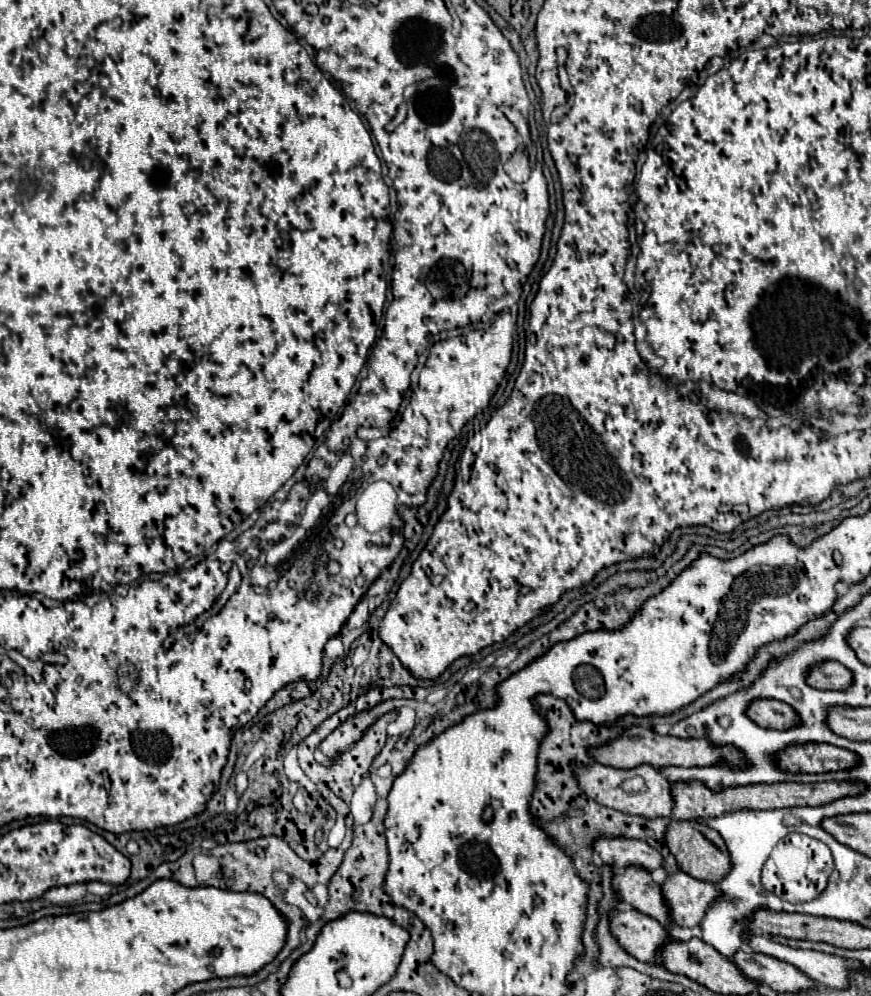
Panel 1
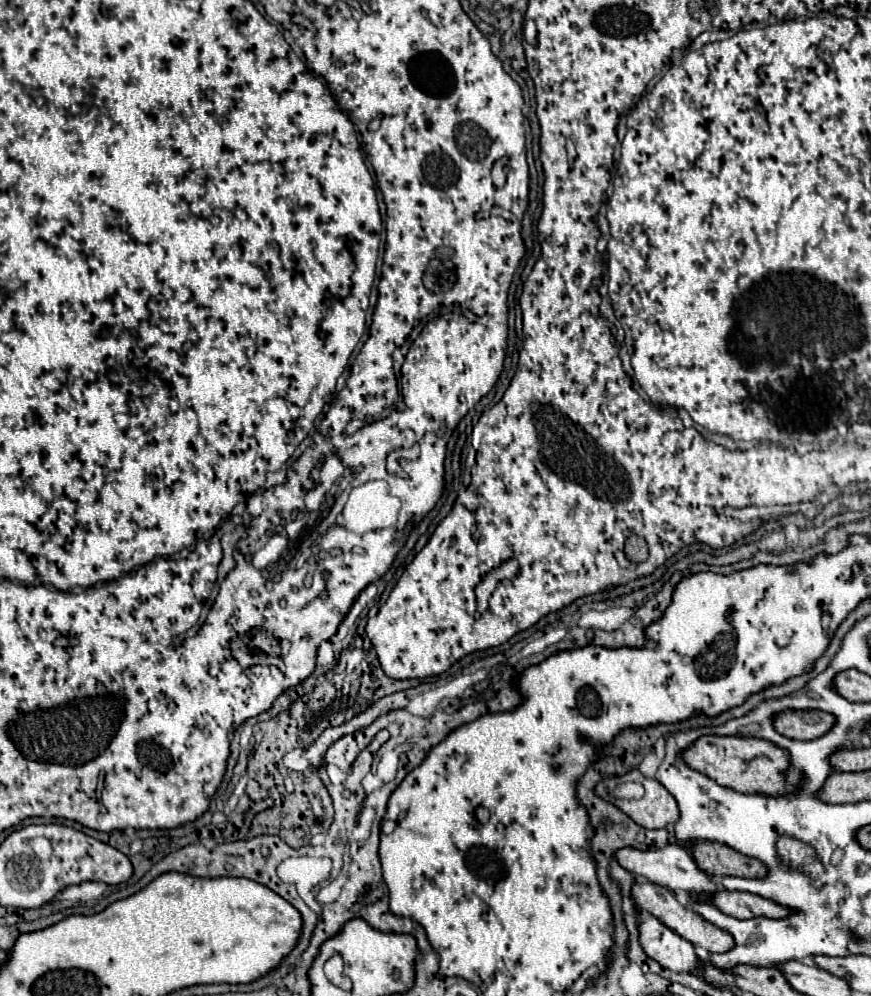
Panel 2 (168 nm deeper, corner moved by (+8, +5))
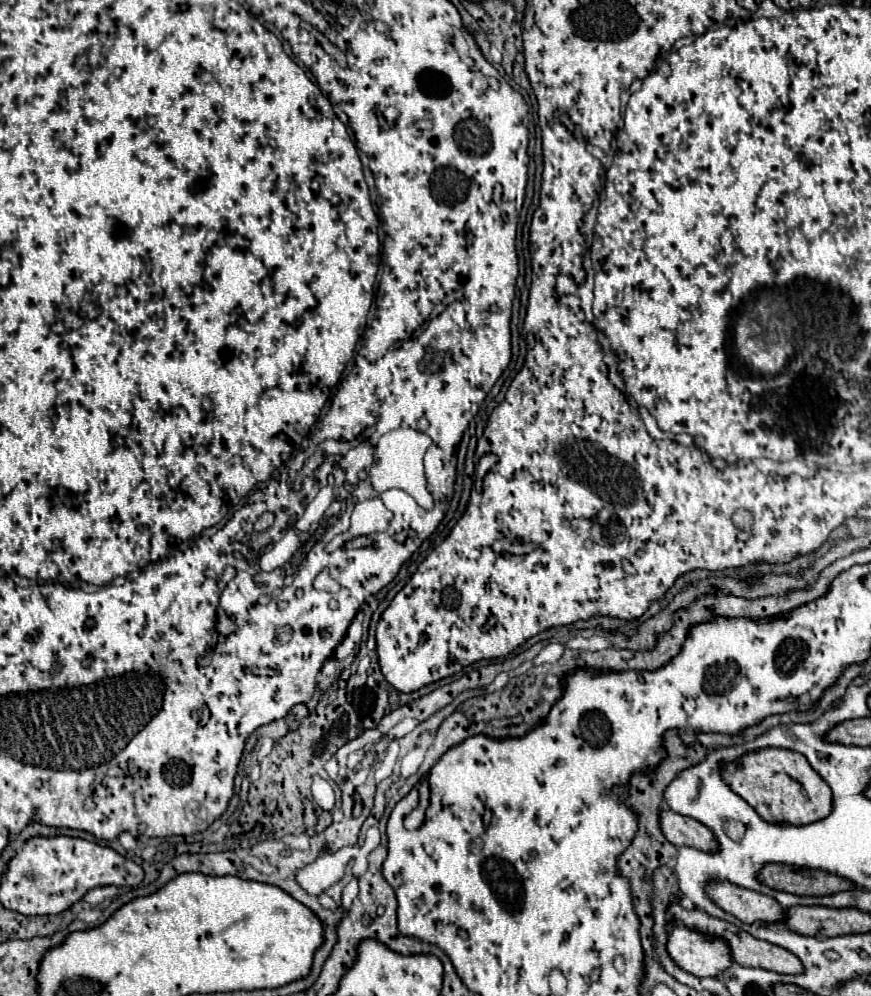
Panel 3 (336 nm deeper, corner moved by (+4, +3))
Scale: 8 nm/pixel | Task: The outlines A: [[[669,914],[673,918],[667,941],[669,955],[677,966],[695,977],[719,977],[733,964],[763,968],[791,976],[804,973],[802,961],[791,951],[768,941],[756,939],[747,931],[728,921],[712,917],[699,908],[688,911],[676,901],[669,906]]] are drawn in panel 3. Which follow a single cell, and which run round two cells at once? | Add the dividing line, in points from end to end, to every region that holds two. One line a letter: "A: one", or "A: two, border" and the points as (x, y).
A: two, border (673, 921), (682, 922), (702, 932), (721, 936), (730, 947), (734, 963)

